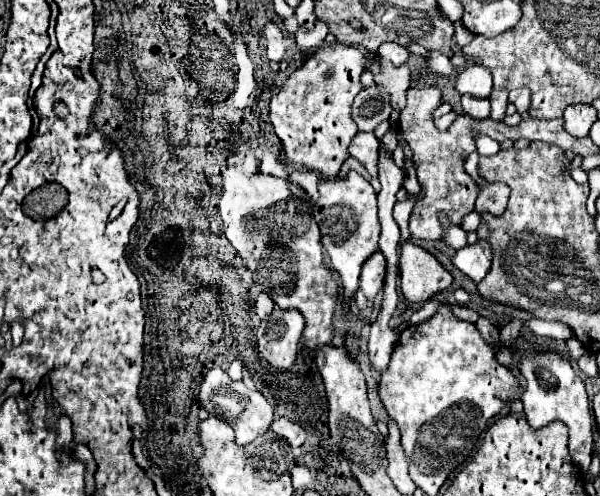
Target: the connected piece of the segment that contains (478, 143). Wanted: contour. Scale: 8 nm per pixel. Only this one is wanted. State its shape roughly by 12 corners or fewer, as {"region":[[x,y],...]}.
{"region":[[475,134],[475,148],[481,156],[499,152],[499,142]]}

